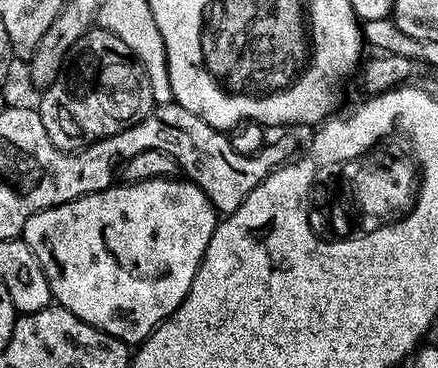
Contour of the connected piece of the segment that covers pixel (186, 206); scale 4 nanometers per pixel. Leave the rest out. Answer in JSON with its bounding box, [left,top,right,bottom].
[21,178,220,346]

